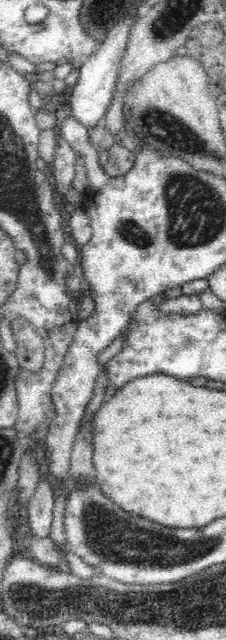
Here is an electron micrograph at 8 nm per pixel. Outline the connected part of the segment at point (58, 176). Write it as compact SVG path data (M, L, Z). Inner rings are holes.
M58 125L54 127L54 131L57 145L55 145L55 155L51 168L52 176L57 182L57 191L62 195L62 197L65 197L65 193L67 193L67 191L69 191L73 186L78 154L62 136Z

